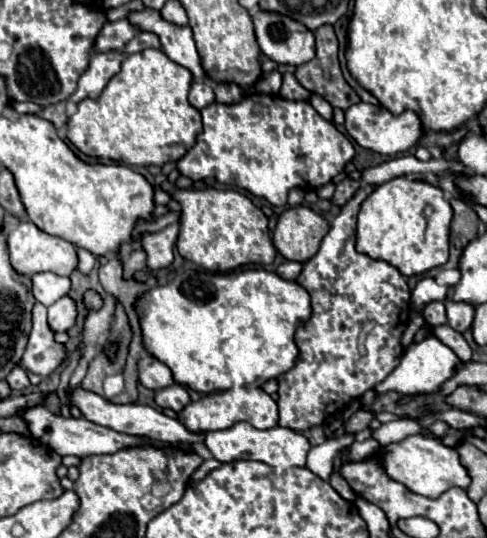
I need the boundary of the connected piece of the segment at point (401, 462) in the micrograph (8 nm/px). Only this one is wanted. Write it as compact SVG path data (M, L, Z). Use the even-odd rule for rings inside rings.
M413 434L397 444L387 444L379 448L379 462L385 468L385 474L401 482L409 492L421 494L425 498L439 498L443 492L447 492L453 486L459 486L463 490L469 490L471 476L467 468L461 464L459 452L455 446L445 446L441 438L431 438L425 434Z

